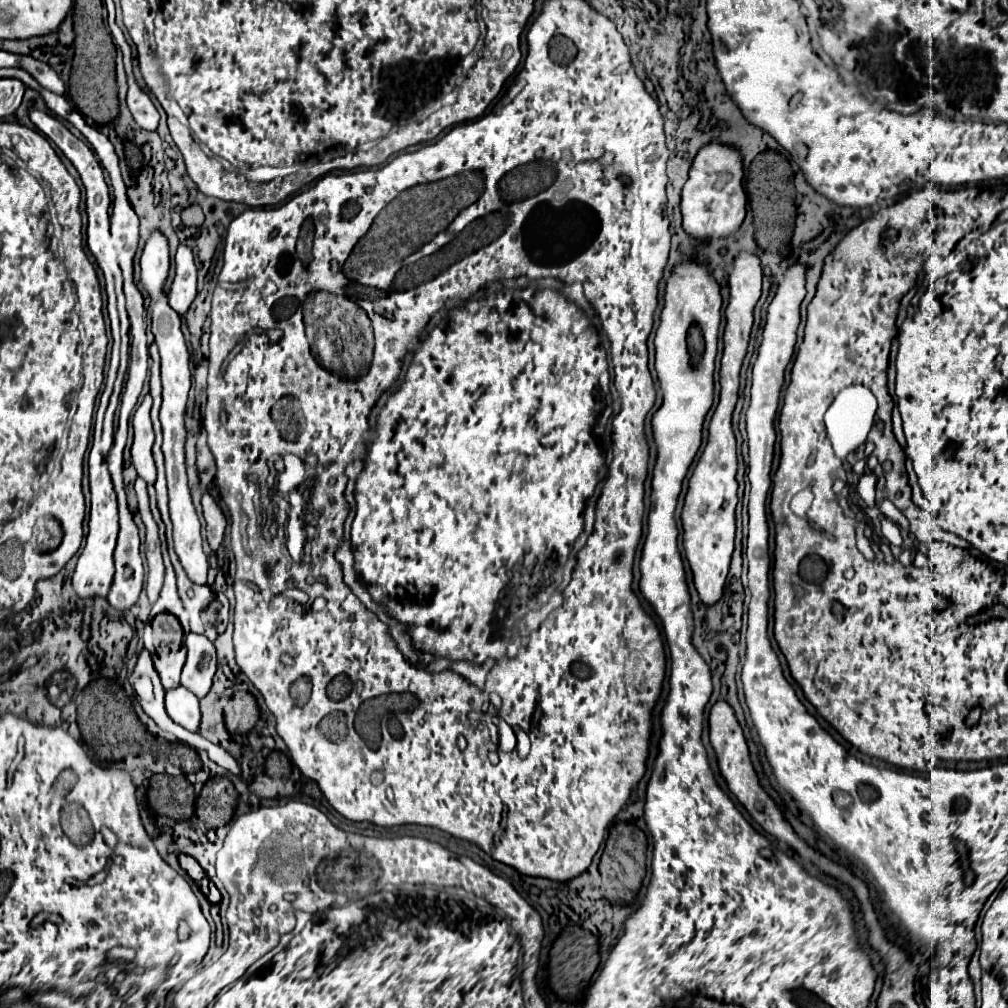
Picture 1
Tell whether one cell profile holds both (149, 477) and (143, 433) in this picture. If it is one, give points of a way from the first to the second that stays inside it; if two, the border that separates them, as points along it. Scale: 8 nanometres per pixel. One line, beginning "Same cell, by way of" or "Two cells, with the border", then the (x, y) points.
Same cell, by way of (141, 455)

